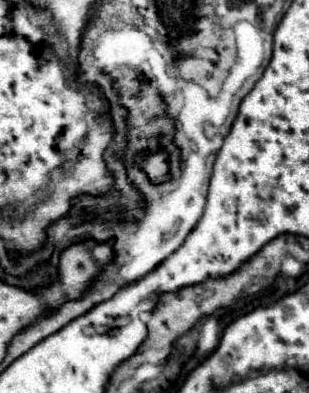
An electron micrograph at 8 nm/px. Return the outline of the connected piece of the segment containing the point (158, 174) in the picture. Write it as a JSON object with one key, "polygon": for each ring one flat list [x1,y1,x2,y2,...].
{"polygon":[[159,146,157,150,139,150,135,154,135,164,141,172,145,172,145,176,153,186,171,180,169,152,163,146]]}

